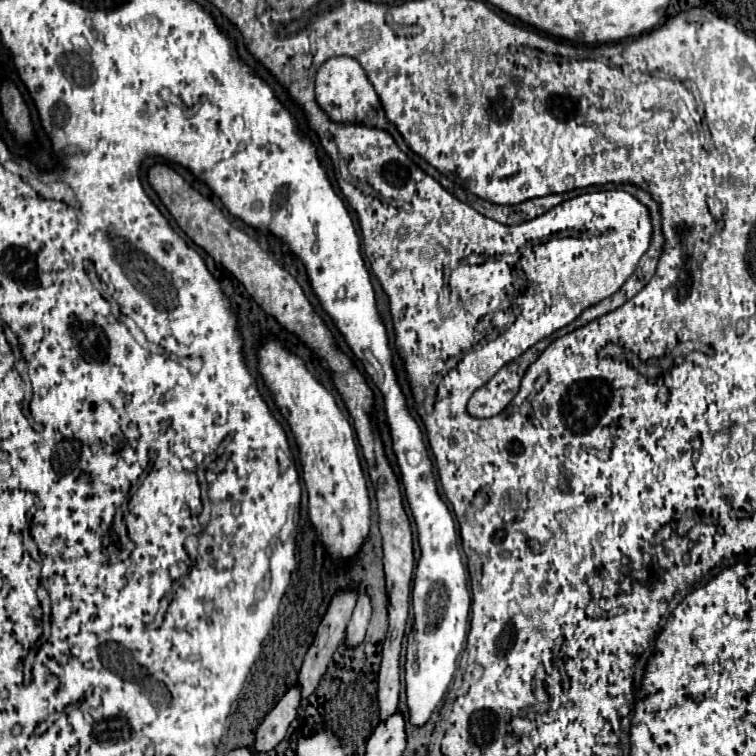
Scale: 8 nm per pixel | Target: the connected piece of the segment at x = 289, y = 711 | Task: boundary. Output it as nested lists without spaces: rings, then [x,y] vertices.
[[[294,686],[286,692],[286,696],[272,708],[272,712],[258,726],[256,740],[254,740],[256,752],[270,752],[284,740],[290,722],[296,718],[298,706],[300,706],[300,686]]]

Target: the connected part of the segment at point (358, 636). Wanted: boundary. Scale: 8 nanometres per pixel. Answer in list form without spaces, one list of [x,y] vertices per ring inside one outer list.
[[[362,594],[358,598],[358,604],[354,608],[354,614],[352,614],[352,620],[348,624],[348,630],[346,630],[346,648],[354,648],[358,644],[364,642],[364,636],[366,636],[366,628],[368,628],[368,622],[370,622],[370,614],[372,614],[372,606],[370,606],[370,598],[366,594]]]

